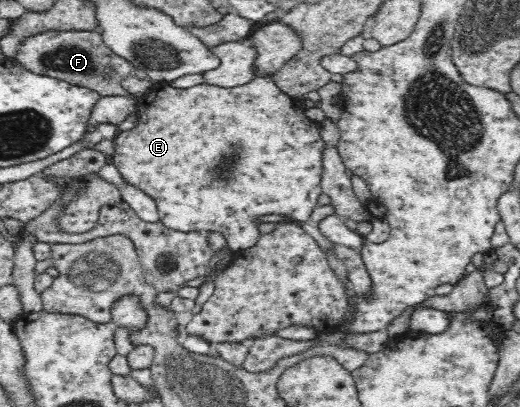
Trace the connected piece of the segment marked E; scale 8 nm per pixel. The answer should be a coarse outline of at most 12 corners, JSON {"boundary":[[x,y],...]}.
{"boundary":[[271,75],[155,85],[110,161],[234,251],[308,222],[320,122]]}

